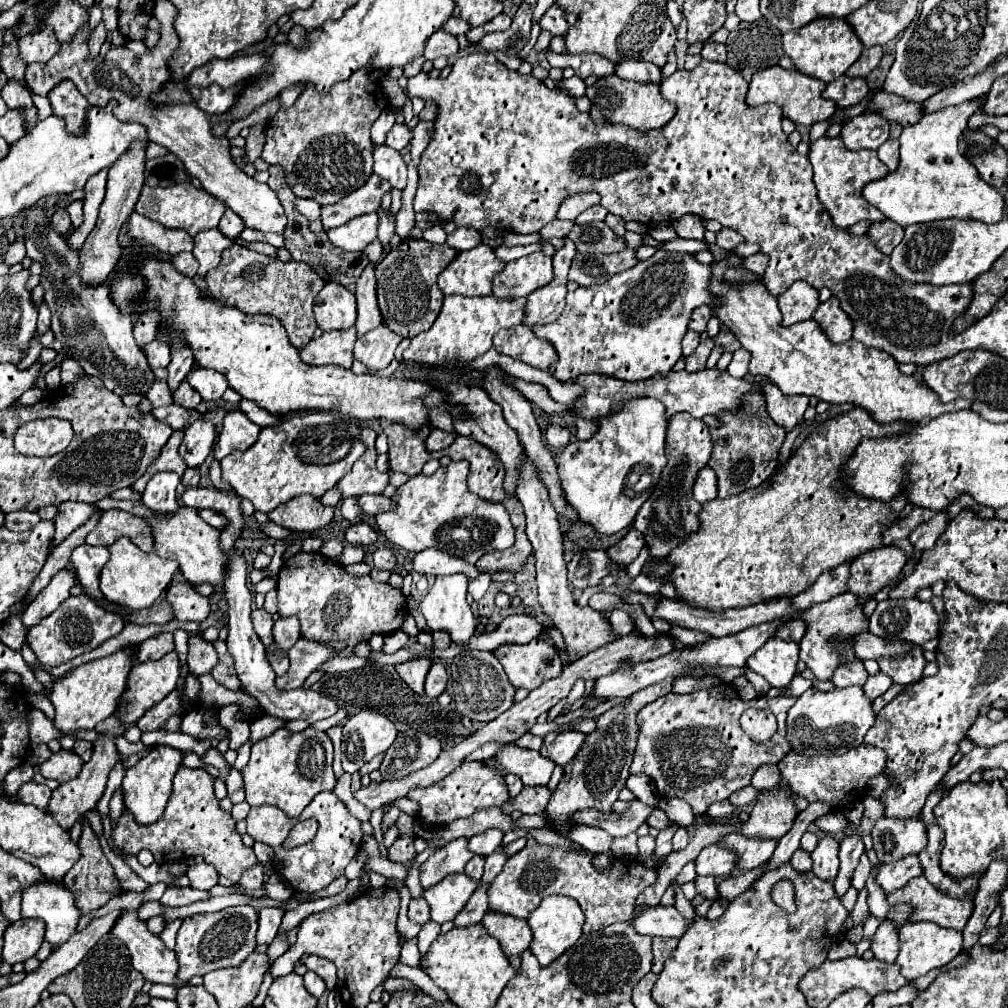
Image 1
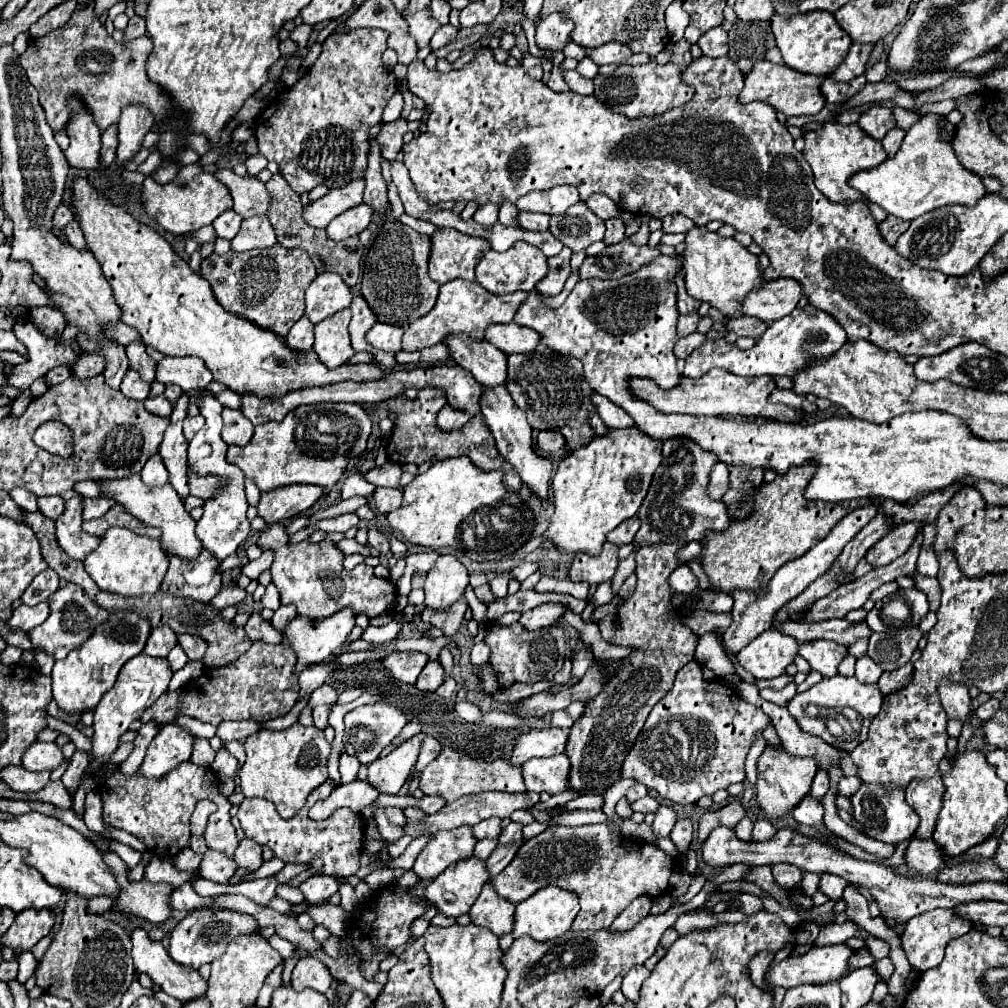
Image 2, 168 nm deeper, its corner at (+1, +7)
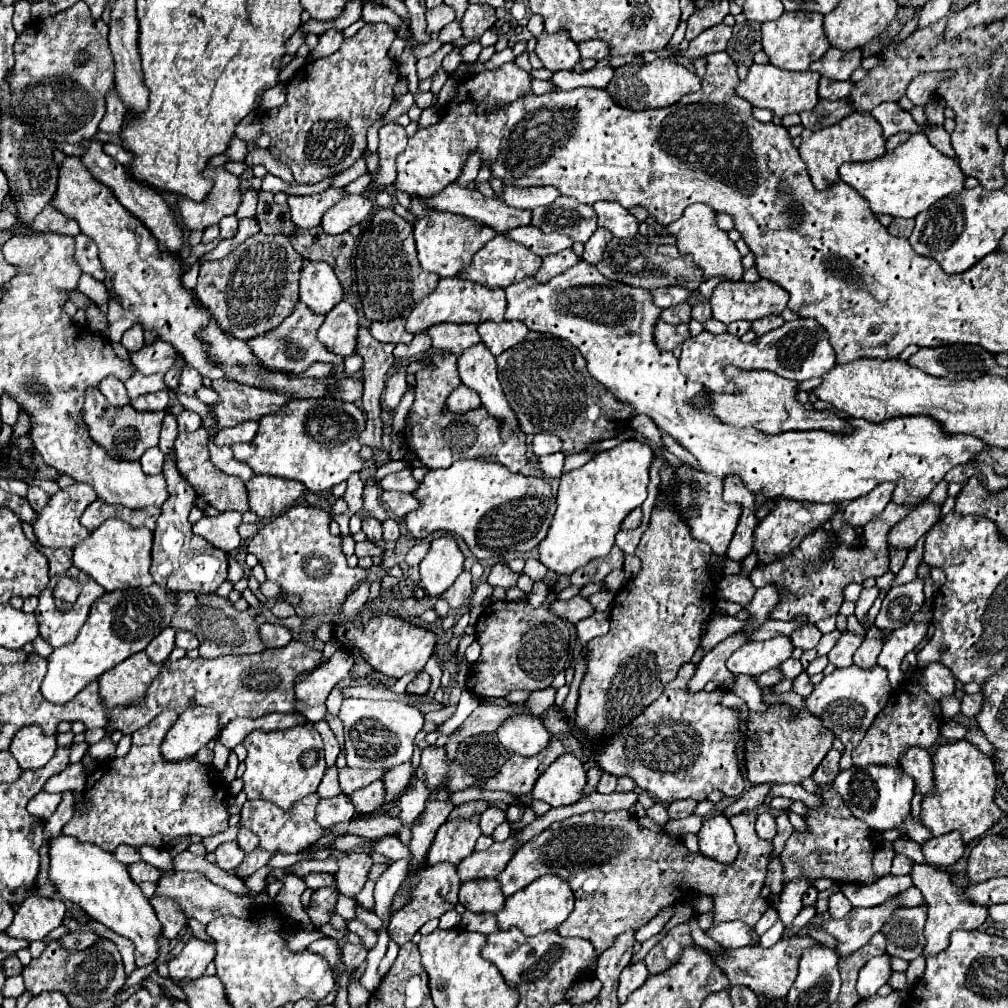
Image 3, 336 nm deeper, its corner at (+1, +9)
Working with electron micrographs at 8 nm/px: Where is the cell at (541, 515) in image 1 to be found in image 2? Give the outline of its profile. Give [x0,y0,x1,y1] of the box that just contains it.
[480,387,552,501]

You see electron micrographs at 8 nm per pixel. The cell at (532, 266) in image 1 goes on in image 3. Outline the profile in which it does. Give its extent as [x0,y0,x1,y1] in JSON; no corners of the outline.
[458,235,542,287]

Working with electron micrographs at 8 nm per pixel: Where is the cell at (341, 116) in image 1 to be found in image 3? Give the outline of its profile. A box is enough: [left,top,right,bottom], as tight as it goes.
[262,23,400,183]

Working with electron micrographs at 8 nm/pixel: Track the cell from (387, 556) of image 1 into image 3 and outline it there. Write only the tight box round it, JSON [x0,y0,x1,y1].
[362,517,382,543]

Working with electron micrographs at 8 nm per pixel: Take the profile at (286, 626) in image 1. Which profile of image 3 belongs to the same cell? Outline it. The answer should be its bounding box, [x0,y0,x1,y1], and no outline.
[272,601,296,619]

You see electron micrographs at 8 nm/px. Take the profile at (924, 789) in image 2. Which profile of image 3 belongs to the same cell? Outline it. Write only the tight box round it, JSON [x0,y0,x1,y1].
[900,747,934,795]

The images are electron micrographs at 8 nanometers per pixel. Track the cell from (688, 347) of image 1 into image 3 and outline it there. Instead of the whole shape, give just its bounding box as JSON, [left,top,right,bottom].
[660,303,692,325]

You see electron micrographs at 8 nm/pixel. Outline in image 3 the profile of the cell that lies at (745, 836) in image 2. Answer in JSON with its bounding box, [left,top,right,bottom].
[496,811,774,959]

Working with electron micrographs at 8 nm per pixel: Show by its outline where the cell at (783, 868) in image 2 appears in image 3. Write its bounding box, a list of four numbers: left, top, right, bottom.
[780,789,880,885]

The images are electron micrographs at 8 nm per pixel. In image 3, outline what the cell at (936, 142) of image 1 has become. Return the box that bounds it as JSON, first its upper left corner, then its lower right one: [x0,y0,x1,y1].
[838,133,964,219]

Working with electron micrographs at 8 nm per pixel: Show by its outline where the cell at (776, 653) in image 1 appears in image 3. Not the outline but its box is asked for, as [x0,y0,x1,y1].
[726,637,794,677]

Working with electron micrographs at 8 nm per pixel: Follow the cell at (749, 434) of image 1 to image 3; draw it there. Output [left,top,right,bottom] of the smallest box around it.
[728,509,758,561]

